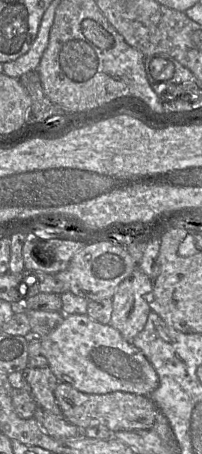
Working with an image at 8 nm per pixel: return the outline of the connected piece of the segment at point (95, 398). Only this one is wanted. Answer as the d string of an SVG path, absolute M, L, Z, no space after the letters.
M58 382L54 389L54 397L61 409L62 416L81 431L92 426L104 426L111 433L151 430L159 413L158 407L150 396L121 391L106 394L87 394L78 391L65 382Z

